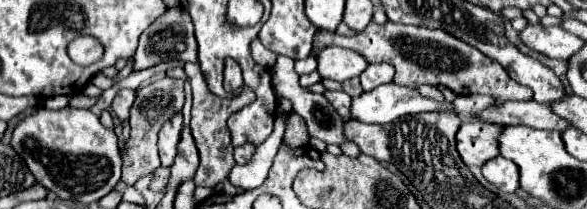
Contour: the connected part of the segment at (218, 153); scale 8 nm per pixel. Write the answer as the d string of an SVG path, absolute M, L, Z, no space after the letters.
M185 63L185 73L187 79L193 87L193 111L191 111L191 131L199 149L199 157L201 157L201 165L195 173L195 185L197 187L209 187L215 189L217 183L223 183L229 179L231 169L235 167L235 159L233 159L233 145L231 145L231 137L229 137L229 129L227 129L227 117L231 113L235 113L235 109L241 109L241 105L247 105L253 101L255 93L251 93L249 89L243 89L241 95L233 97L233 99L223 99L217 97L215 93L211 93L207 89L207 81L203 77L203 71L199 69L199 63Z

